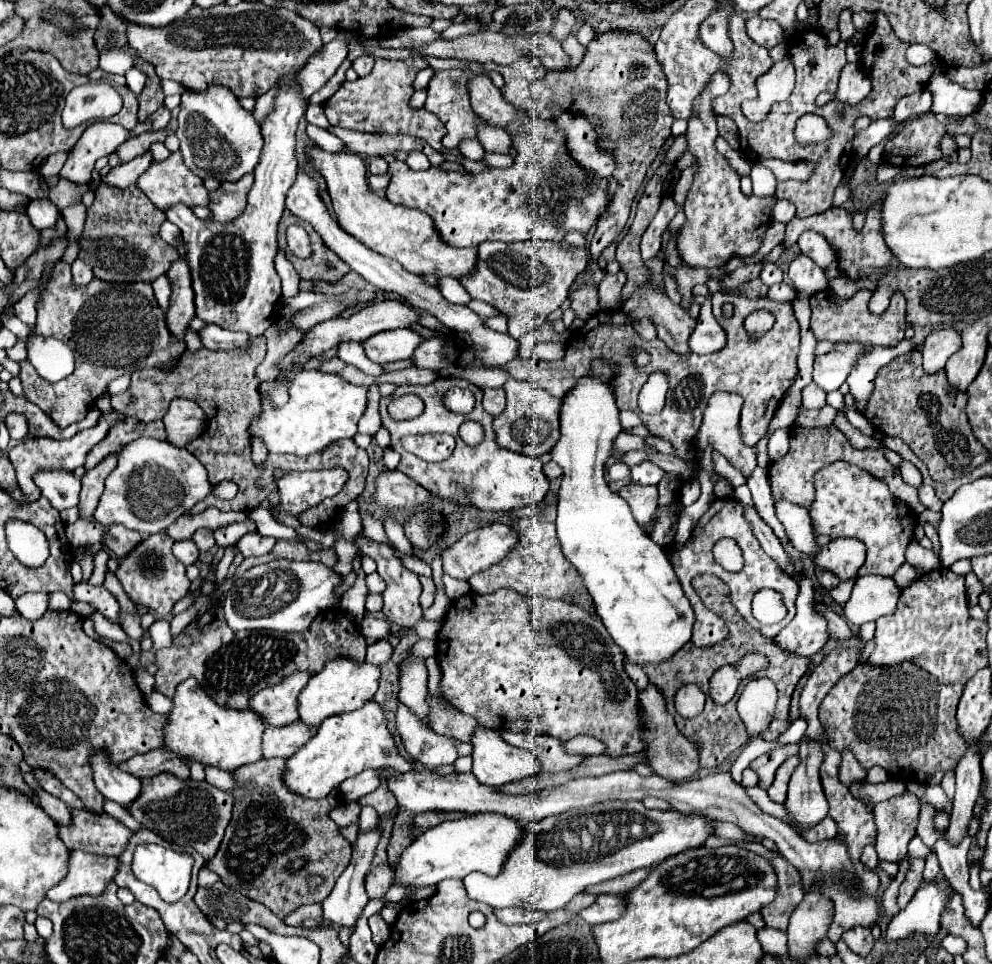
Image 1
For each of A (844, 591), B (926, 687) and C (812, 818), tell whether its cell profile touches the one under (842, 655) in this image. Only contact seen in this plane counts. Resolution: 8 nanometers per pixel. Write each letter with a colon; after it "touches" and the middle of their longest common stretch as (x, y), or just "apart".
A: apart
B: touches (826, 696)
C: touches (813, 739)

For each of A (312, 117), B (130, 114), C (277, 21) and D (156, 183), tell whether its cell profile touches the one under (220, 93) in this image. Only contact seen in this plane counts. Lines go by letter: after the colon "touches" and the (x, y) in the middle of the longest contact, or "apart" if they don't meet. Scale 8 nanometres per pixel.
A: apart
B: apart
C: touches (215, 84)
D: touches (187, 167)

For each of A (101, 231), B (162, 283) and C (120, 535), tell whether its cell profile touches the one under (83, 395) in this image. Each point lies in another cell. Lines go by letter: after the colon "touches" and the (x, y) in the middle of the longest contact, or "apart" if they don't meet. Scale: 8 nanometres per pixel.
A: touches (124, 282)
B: touches (156, 298)
C: apart

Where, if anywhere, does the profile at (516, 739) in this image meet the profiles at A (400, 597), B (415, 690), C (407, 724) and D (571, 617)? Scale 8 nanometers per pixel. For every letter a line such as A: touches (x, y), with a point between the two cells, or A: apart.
A: apart
B: apart
C: apart
D: touches (533, 734)

